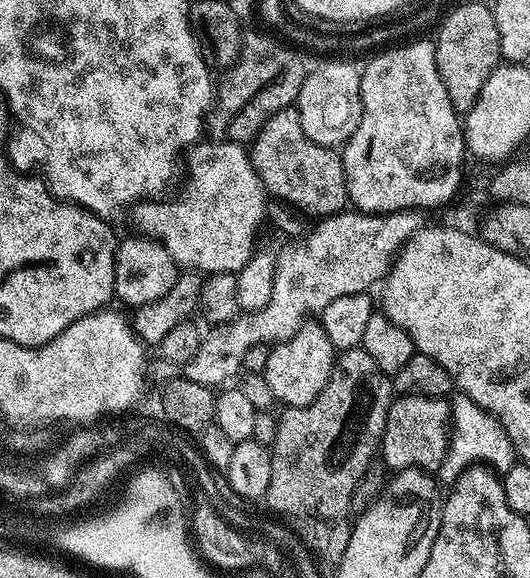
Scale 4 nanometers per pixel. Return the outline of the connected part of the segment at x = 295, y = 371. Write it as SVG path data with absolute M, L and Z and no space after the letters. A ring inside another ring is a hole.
M310 320L305 323L303 328L299 328L299 332L295 332L295 336L291 336L291 340L278 342L270 349L267 356L267 368L263 371L263 375L268 387L274 392L276 401L282 407L306 406L311 404L311 400L315 400L315 396L319 396L319 392L323 392L323 388L333 371L334 361L333 345L331 340L327 340L327 334L323 332L320 321Z

